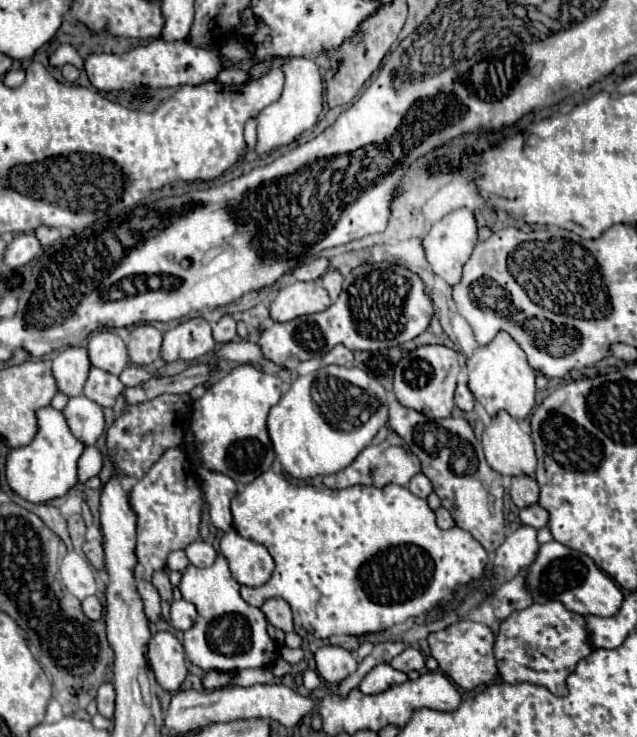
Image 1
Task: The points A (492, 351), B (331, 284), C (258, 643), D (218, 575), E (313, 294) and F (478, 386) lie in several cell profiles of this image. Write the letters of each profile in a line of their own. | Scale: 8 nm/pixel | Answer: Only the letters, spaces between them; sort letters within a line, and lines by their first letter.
A F
B
C D
E

